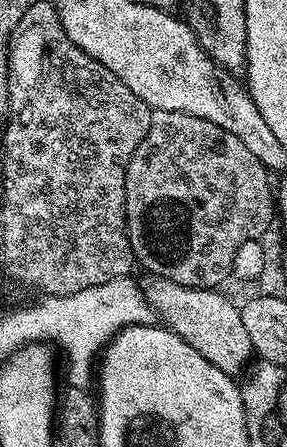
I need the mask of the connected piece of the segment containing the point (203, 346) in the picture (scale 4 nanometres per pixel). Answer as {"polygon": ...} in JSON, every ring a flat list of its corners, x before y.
{"polygon":[[152,278,149,281,149,284,145,283,142,288,144,296,148,300,149,309,155,315,157,312,164,319,161,321,167,327,178,333,190,346,194,346,194,350,198,350,198,354,202,354,202,358,214,362,214,366,218,366,218,370,222,370,233,378,239,377,239,372,242,371,241,373,243,373,249,367,250,361,248,362,248,359,251,358,252,360,254,356,250,334,246,334,246,326,242,326,240,308,236,306,232,308,231,302,223,296,223,291,210,288,183,288,178,282,159,278]]}

